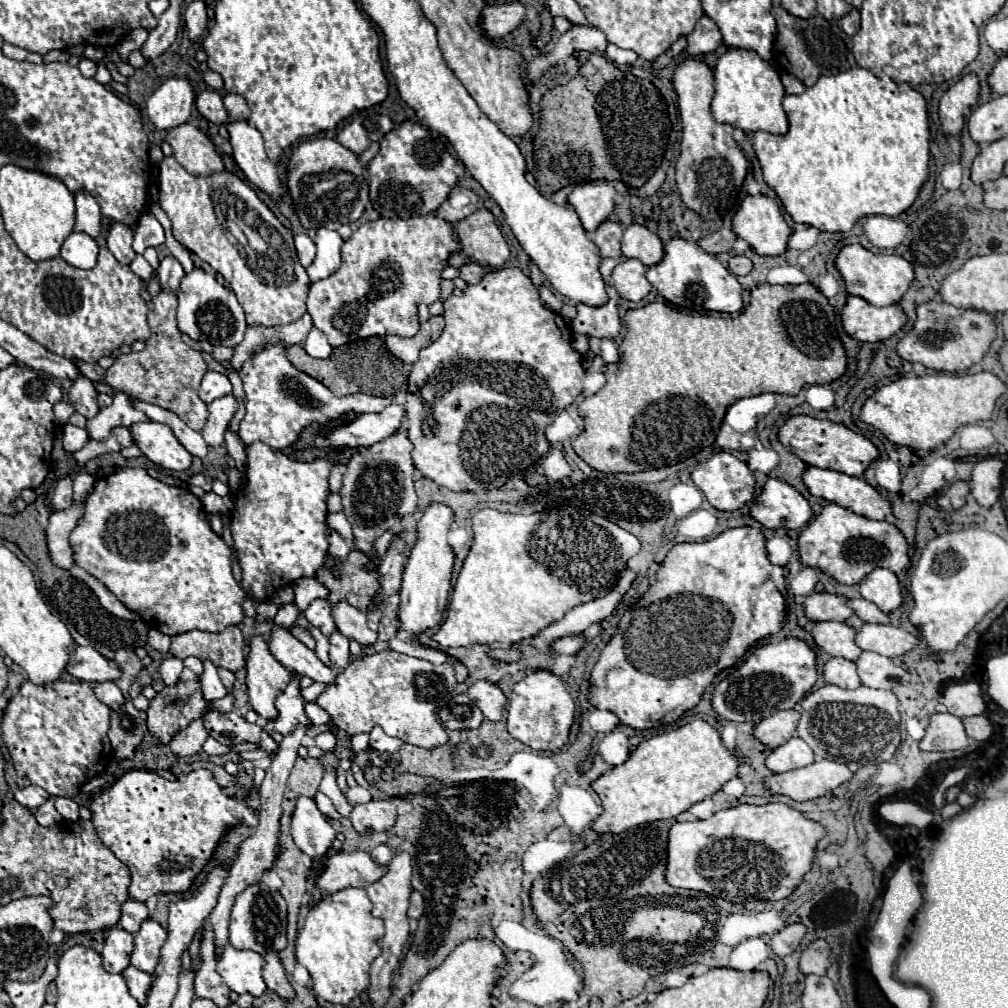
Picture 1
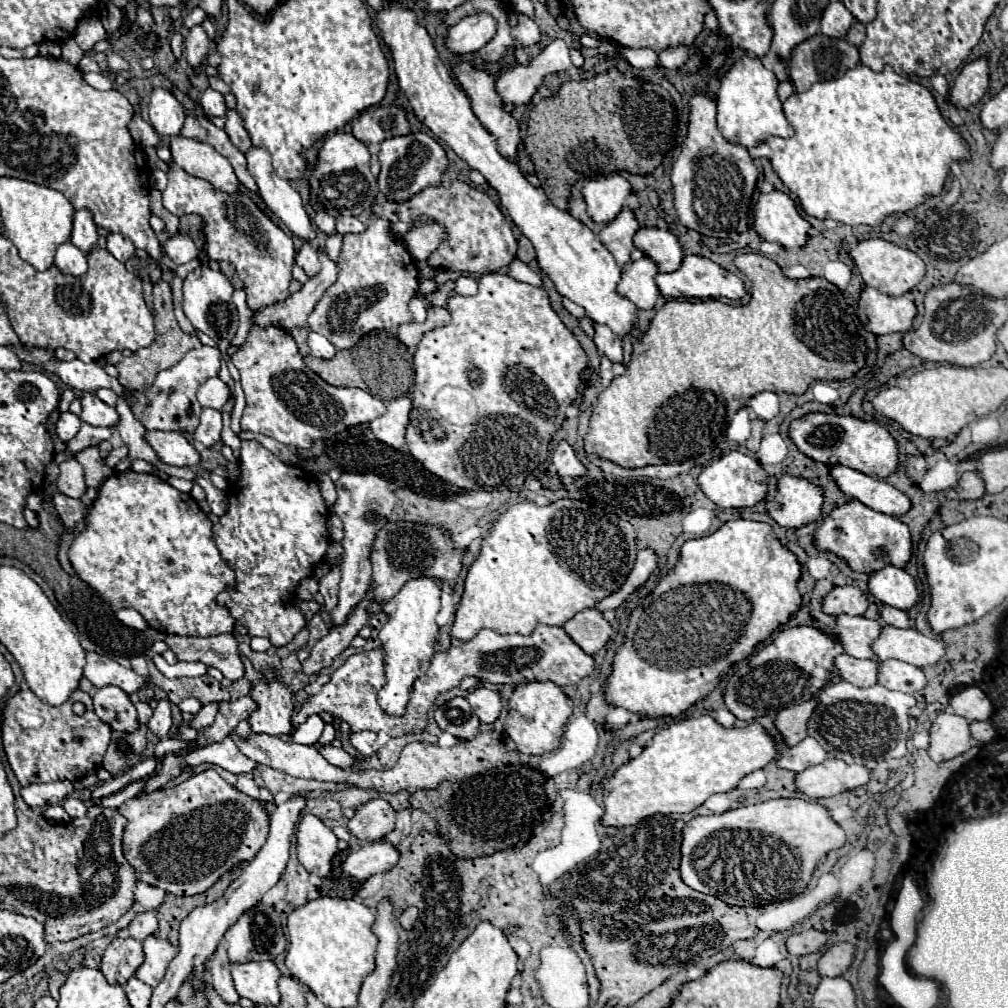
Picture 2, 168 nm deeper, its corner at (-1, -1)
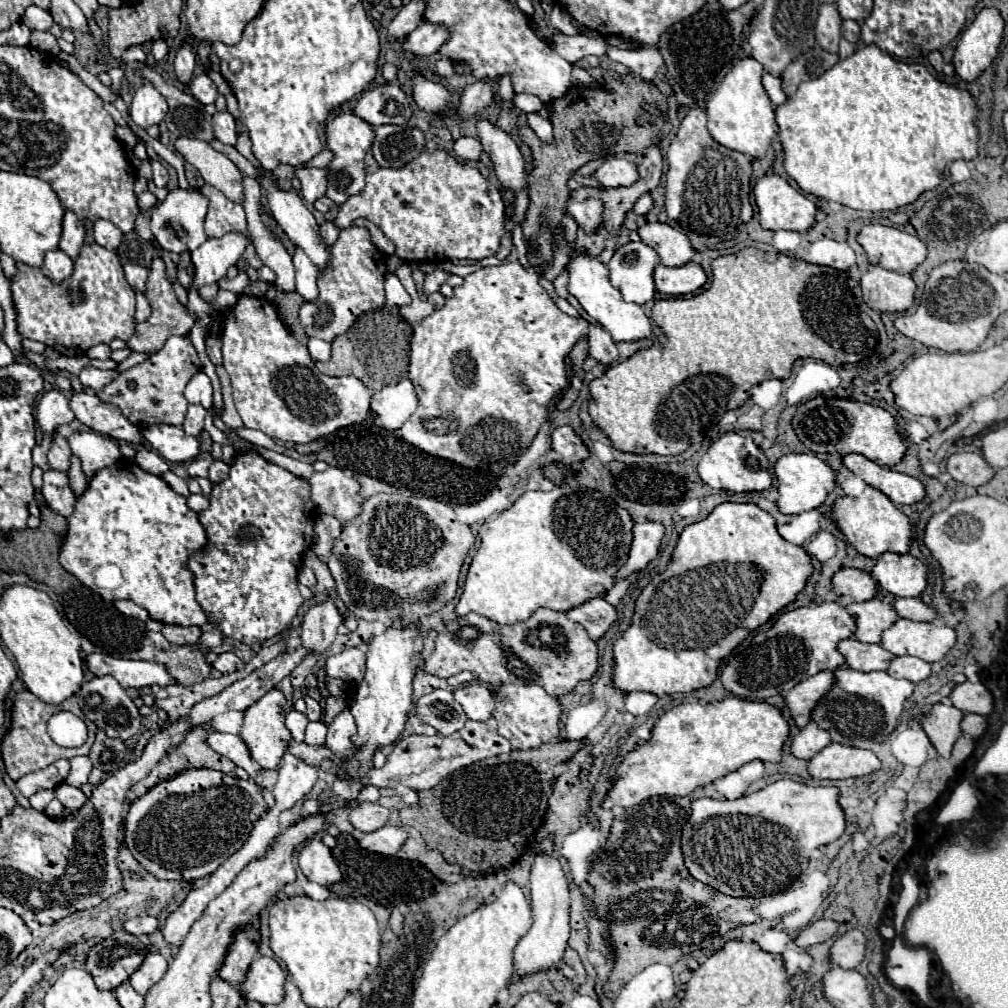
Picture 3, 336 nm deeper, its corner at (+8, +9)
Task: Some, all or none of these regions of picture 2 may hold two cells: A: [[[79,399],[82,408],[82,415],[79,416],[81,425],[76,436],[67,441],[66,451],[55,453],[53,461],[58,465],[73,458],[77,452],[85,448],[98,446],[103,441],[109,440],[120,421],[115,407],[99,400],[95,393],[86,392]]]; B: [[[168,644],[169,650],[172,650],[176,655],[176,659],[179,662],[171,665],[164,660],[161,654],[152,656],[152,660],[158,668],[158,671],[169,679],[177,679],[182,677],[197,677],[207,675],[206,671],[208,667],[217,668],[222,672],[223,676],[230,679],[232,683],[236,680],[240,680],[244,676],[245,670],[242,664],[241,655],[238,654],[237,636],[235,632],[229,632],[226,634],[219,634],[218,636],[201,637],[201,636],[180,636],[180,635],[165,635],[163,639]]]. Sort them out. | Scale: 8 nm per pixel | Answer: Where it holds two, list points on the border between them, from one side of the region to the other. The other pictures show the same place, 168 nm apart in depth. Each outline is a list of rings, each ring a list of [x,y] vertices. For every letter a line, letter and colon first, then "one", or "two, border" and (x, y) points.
A: two, border (81, 421), (86, 421), (91, 425), (116, 425)
B: two, border (179, 661), (201, 661), (207, 667)

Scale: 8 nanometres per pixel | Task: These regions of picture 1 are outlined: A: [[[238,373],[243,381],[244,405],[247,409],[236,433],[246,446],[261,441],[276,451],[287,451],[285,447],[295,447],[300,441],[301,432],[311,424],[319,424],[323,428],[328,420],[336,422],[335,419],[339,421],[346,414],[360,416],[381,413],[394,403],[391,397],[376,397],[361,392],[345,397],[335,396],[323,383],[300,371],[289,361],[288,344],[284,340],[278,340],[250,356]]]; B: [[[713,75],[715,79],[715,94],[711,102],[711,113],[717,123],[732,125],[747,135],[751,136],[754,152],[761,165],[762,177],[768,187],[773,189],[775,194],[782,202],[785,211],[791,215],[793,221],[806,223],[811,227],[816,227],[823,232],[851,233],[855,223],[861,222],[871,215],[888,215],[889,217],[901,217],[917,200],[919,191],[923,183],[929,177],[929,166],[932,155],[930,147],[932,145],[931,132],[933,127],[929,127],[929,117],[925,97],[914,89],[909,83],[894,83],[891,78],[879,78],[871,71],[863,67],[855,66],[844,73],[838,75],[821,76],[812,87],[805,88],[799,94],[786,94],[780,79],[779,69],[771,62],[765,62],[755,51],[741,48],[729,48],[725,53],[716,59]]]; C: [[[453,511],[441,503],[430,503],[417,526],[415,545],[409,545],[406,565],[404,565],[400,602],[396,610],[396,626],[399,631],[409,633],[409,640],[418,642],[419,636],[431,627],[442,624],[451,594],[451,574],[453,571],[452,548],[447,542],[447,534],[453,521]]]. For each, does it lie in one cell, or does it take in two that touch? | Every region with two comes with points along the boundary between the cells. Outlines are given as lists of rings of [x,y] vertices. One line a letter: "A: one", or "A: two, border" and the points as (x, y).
A: one
B: two, border (785, 93), (781, 105), (787, 118), (788, 129), (783, 134), (757, 130), (750, 135)
C: one

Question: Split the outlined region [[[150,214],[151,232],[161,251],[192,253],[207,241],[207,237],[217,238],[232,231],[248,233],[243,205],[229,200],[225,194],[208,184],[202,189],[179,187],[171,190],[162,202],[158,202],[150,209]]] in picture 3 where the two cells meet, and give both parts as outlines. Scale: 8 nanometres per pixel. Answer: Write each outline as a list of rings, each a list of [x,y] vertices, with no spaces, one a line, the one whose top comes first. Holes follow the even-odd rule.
[[[205,184],[202,193],[209,201],[208,212],[204,221],[207,237],[221,237],[232,231],[248,233],[247,219],[242,204],[233,202],[225,194]]]
[[[182,187],[171,190],[167,197],[150,209],[150,228],[155,240],[160,245],[159,250],[182,254],[192,253],[207,241],[204,221],[208,212],[209,201],[202,189],[185,189]]]

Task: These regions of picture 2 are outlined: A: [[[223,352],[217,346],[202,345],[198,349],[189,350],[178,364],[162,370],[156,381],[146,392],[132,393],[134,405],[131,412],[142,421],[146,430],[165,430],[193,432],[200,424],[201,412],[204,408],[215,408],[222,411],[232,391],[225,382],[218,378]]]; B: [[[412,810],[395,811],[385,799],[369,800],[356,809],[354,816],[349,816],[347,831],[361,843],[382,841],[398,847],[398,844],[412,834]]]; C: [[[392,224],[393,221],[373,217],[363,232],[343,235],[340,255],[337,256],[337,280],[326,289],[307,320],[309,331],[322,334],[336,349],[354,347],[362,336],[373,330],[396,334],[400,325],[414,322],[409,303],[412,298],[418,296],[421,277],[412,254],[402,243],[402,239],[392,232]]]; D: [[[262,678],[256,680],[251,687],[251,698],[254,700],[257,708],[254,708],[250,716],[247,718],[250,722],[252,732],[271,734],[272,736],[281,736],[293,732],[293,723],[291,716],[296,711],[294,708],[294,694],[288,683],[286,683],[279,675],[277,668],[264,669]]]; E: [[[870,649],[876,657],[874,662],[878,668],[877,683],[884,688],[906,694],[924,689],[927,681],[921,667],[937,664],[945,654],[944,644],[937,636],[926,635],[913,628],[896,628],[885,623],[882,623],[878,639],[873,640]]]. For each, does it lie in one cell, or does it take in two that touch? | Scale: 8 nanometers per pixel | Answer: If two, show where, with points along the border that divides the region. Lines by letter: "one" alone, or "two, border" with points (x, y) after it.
A: two, border (217, 375), (208, 377), (197, 388), (196, 399), (202, 409)
B: two, border (396, 811), (393, 828), (381, 840)
C: one
D: one
E: two, border (876, 658), (888, 659), (893, 657), (920, 667)

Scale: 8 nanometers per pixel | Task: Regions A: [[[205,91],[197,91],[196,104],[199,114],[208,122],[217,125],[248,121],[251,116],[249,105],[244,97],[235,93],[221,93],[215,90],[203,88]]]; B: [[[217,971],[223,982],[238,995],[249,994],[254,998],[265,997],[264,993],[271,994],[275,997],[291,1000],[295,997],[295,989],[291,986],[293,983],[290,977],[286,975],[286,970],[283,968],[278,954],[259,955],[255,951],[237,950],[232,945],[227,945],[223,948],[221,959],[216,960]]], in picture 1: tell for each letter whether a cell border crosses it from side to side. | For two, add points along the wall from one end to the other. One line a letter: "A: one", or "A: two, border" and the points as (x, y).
A: two, border (223, 93), (221, 98), (227, 114), (226, 122)
B: two, border (264, 956), (265, 964), (261, 975), (268, 990)

